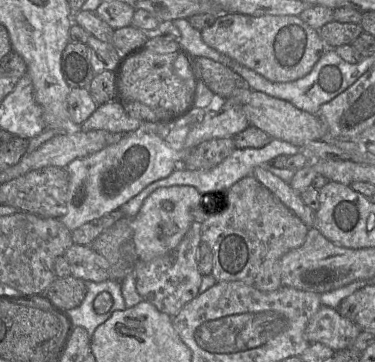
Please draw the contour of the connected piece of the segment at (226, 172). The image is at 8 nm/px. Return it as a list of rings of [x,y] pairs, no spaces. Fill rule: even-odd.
[[[271,139],[271,141],[262,148],[235,148],[234,151],[220,164],[214,168],[207,170],[188,170],[183,167],[177,167],[169,176],[166,178],[157,180],[146,186],[139,194],[130,199],[128,202],[123,204],[119,209],[124,213],[124,217],[135,217],[140,210],[144,200],[157,188],[169,187],[176,185],[190,185],[195,187],[202,195],[210,195],[214,193],[220,193],[216,195],[221,197],[224,195],[224,201],[226,201],[227,191],[230,187],[241,180],[252,174],[253,170],[262,165],[270,164],[269,162],[277,156],[285,155],[292,156],[299,153],[301,149],[288,142]],[[222,194],[222,195],[221,195]]]

